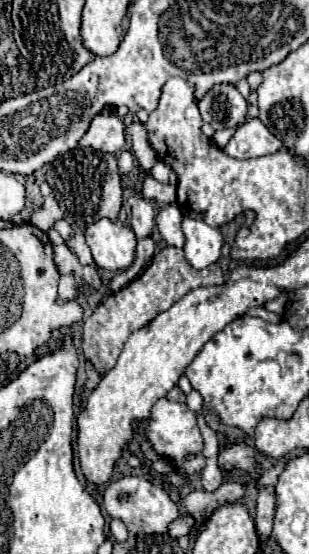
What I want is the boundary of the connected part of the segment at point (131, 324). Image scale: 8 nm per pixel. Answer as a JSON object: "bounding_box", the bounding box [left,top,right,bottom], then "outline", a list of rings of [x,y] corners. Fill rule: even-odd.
{"bounding_box":[82,247,224,375],"outline":[[[164,247],[162,251],[158,251],[154,255],[150,267],[146,267],[146,271],[138,279],[128,283],[118,293],[112,293],[84,321],[82,349],[84,349],[86,359],[90,359],[92,365],[98,369],[98,373],[104,375],[106,371],[110,371],[116,365],[116,359],[118,359],[120,351],[124,349],[124,343],[132,331],[150,323],[160,311],[166,311],[180,297],[184,297],[190,289],[208,287],[208,285],[222,285],[222,283],[224,283],[222,269],[216,263],[206,267],[204,271],[198,271],[198,269],[192,269],[192,265],[188,265],[182,249]]]}

